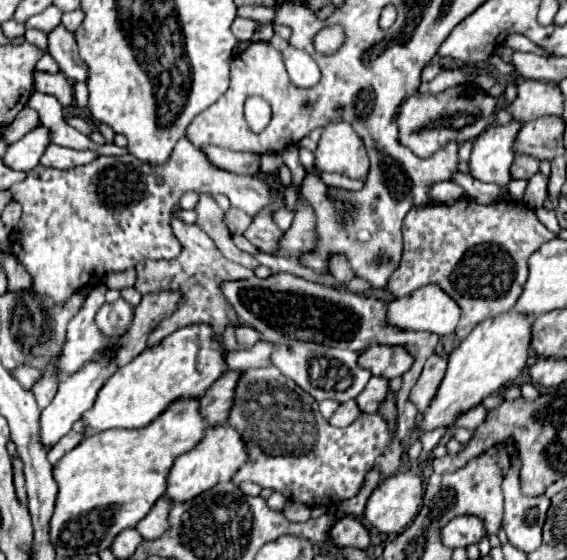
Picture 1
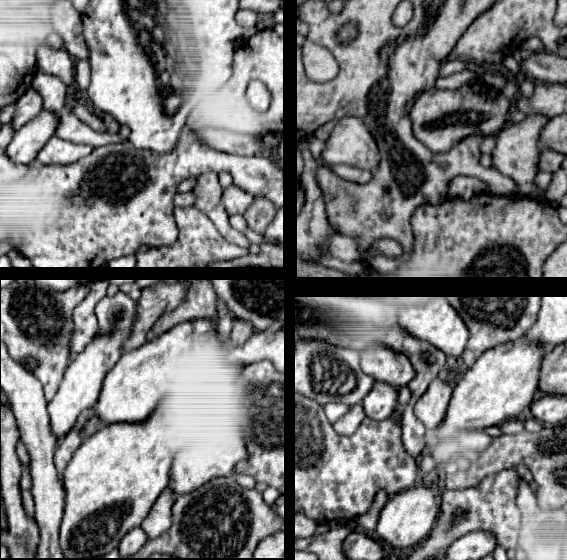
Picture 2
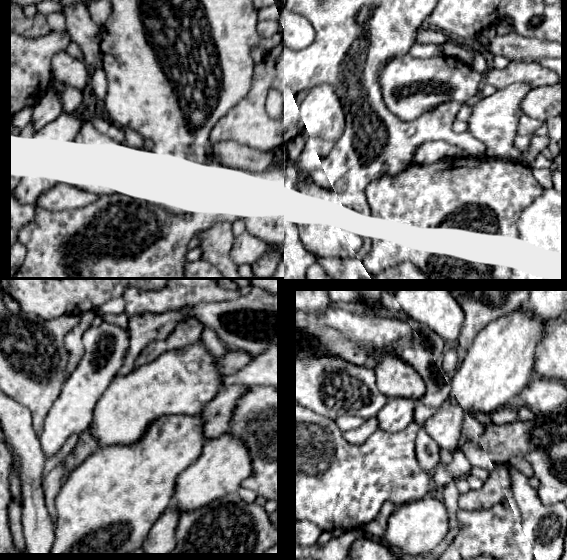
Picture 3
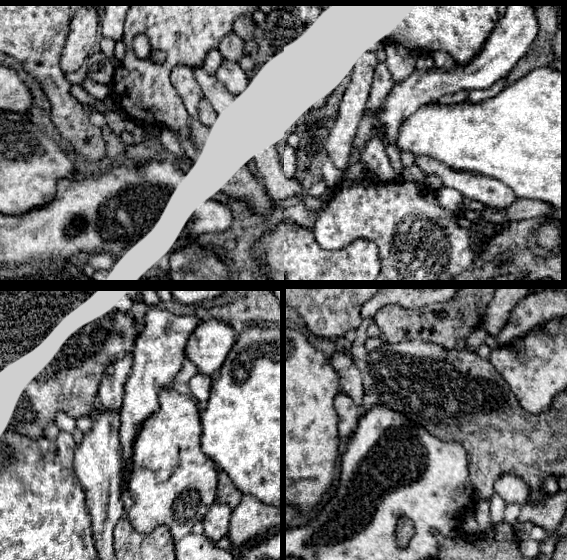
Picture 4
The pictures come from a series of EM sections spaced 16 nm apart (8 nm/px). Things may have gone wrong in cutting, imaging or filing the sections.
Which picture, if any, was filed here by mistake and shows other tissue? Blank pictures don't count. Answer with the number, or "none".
4

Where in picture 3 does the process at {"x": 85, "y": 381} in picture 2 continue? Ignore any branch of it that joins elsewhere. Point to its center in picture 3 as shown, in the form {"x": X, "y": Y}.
{"x": 106, "y": 345}

